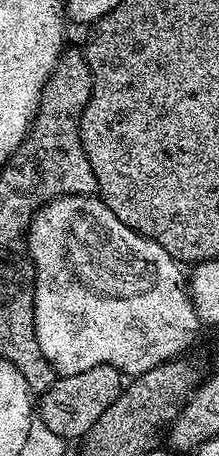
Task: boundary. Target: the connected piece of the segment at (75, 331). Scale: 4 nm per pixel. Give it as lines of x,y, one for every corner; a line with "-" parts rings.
96,195
91,196
56,196
49,204
45,204
33,215
27,229
27,243
29,257
33,259
33,309
35,310
35,338
39,338
39,350
47,362
51,362
53,369
61,376
79,374
83,370
91,370
91,366
110,364
129,378
142,376
147,370
165,364
169,360
178,359
193,344
197,336
197,328
202,327
201,320
193,305
192,295
187,287
187,276
182,265
174,260
159,242
131,230

